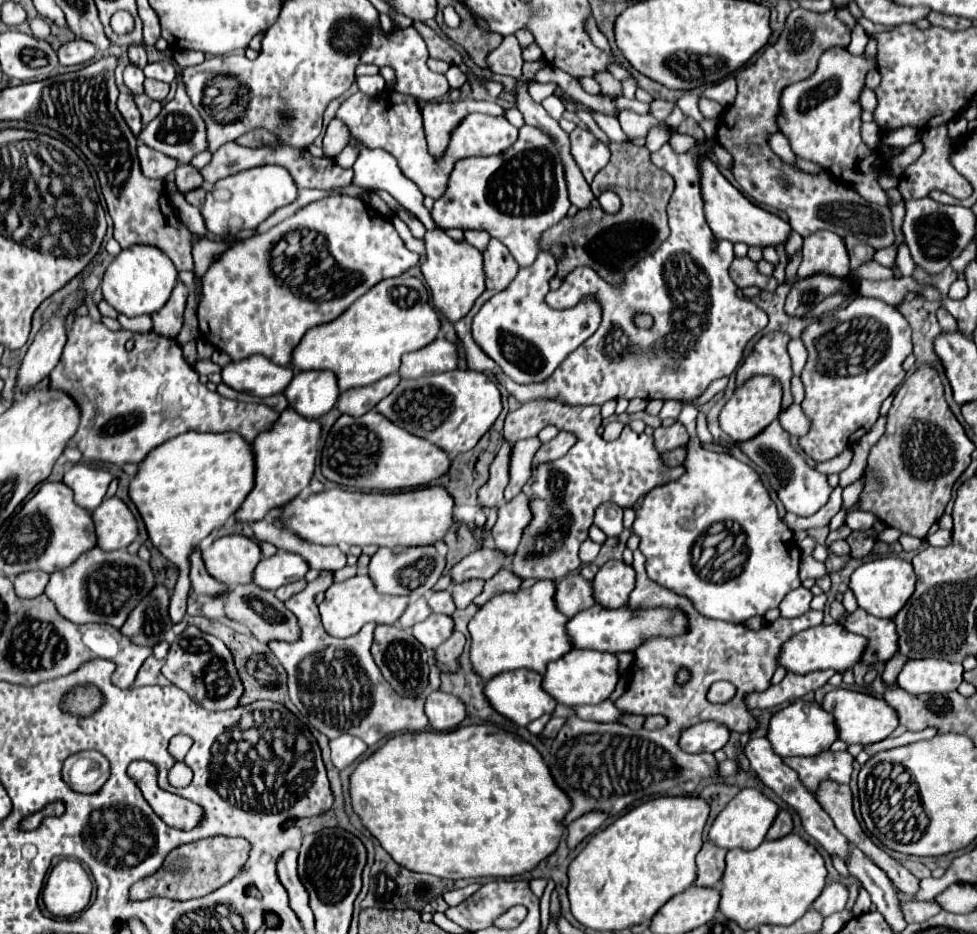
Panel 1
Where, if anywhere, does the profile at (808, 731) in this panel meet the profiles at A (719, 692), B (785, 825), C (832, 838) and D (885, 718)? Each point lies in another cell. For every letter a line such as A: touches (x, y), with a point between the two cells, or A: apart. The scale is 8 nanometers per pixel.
A: apart
B: apart
C: touches (772, 748)
D: touches (834, 719)

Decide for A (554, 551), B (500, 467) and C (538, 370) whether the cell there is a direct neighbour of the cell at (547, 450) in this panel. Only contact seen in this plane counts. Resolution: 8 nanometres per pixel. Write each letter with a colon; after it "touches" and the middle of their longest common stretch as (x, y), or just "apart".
A: touches (565, 454)
B: apart
C: apart

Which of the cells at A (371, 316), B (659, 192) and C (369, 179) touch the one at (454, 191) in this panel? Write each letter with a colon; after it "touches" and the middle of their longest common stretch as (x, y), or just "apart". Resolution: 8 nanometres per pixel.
A: apart
B: touches (546, 230)
C: touches (433, 220)

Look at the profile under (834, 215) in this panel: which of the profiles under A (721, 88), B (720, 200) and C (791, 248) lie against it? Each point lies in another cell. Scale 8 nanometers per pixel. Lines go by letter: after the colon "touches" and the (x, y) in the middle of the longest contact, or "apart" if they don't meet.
A: touches (736, 92)
B: touches (747, 198)
C: touches (798, 234)

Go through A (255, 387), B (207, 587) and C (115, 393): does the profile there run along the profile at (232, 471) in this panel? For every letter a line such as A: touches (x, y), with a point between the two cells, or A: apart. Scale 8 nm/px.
A: apart
B: touches (189, 566)
C: touches (198, 431)

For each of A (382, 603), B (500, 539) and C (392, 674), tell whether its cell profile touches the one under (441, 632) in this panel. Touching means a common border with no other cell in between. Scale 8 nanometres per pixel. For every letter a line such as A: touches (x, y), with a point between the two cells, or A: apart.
A: apart
B: apart
C: touches (419, 642)

